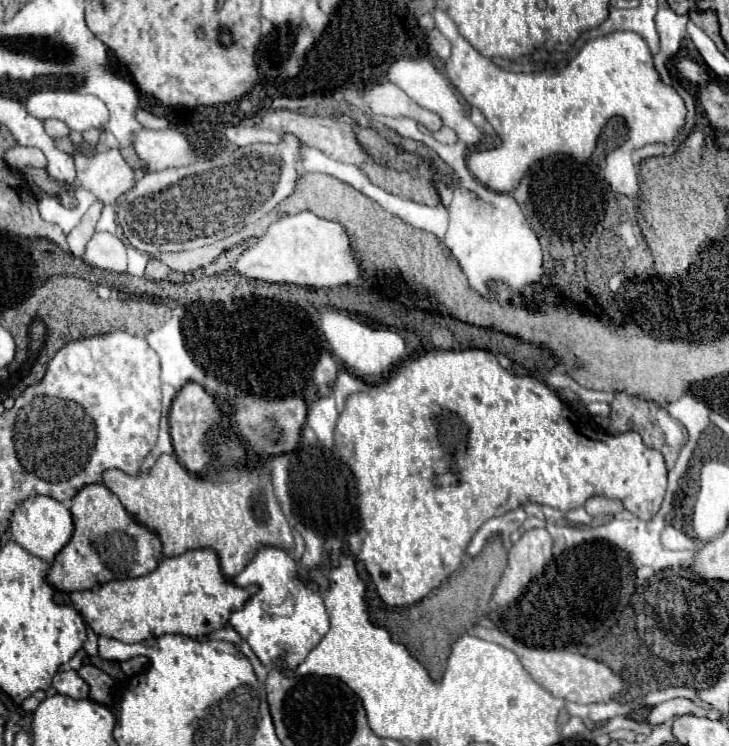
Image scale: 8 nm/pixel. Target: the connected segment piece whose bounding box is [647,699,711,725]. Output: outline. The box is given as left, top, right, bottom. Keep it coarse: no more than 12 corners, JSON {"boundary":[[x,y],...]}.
{"boundary":[[671,699],[651,707],[651,725],[673,721],[685,713],[711,717],[711,711],[689,699]]}

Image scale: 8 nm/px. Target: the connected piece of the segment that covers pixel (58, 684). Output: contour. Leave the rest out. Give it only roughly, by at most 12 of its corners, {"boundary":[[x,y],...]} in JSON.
{"boundary":[[75,671],[57,673],[53,687],[67,697],[87,697],[87,683]]}

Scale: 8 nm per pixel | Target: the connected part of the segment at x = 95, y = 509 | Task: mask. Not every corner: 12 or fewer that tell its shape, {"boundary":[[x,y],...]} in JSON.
{"boundary":[[101,483],[71,499],[73,537],[47,581],[83,591],[141,577],[159,535]]}

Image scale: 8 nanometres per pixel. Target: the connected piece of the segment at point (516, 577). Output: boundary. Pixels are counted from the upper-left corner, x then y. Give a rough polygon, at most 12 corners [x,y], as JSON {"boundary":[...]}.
{"boundary":[[547,529],[527,531],[509,549],[499,607],[515,603],[553,559]]}

